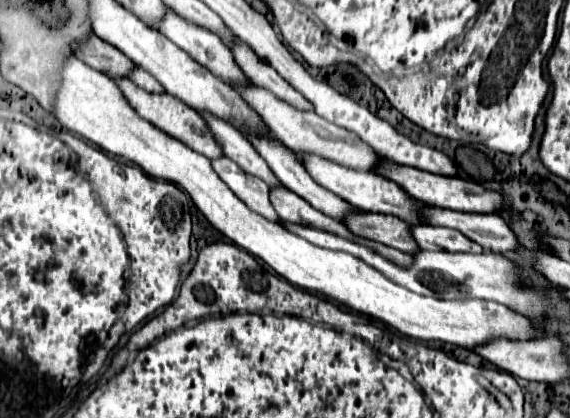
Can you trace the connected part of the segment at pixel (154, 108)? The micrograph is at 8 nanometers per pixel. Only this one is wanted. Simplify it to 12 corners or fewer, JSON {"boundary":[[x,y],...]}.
{"boundary":[[113,79],[129,105],[209,159],[221,157],[207,125],[173,95]]}

